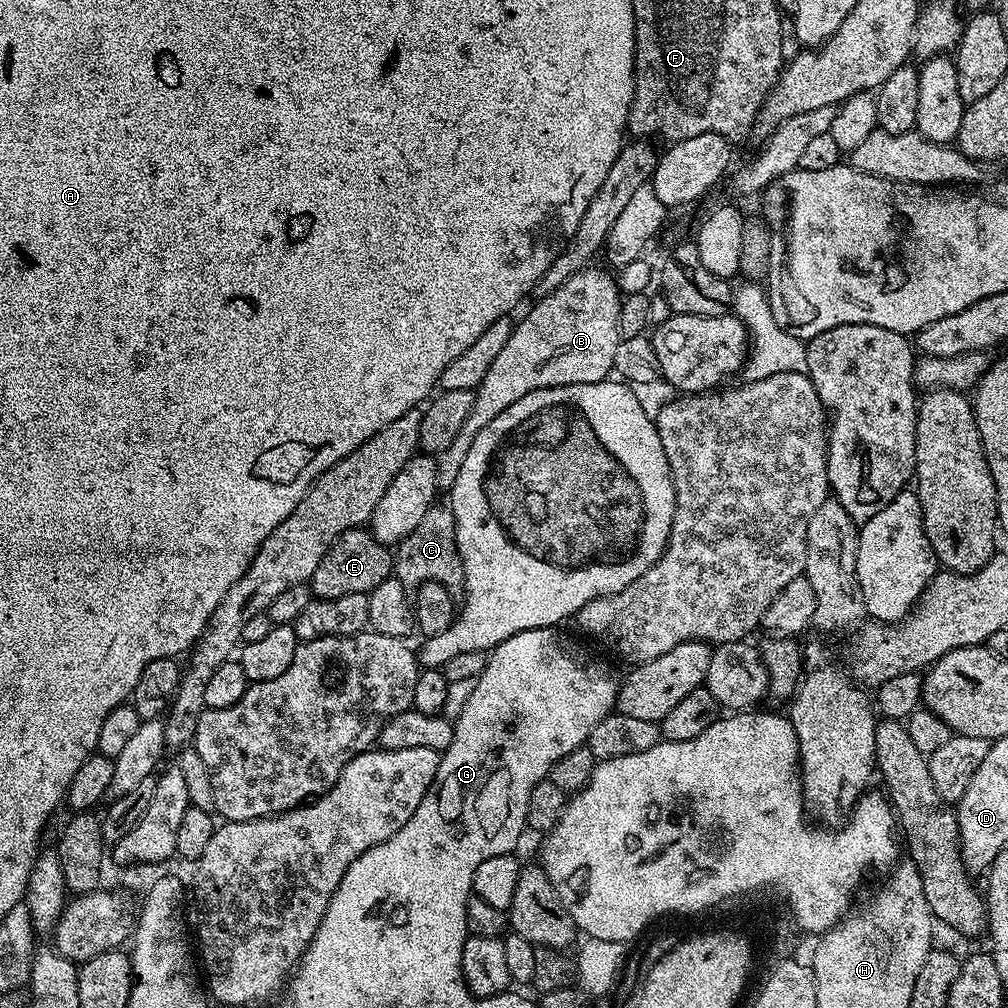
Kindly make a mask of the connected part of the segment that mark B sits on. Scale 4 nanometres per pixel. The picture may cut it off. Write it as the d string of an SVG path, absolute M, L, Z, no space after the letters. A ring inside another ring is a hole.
M597 266L583 268L582 271L566 278L558 290L539 297L536 305L521 320L515 321L510 342L494 358L486 378L474 389L476 398L462 430L458 430L454 442L446 446L436 456L438 470L438 489L441 493L451 493L454 482L458 482L458 473L462 471L462 462L474 446L474 438L506 406L518 398L526 398L534 390L557 388L571 384L597 384L609 379L614 366L614 354L620 341L618 314L622 293L616 286L613 273L603 272Z

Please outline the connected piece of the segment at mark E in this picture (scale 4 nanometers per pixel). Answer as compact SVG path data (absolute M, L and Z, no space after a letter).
M361 526L346 530L346 534L341 536L336 543L330 546L330 550L326 550L326 554L322 558L322 562L318 562L314 574L310 581L310 587L313 597L317 600L325 600L326 598L342 598L345 594L362 594L370 593L374 590L374 586L382 586L382 582L386 582L394 572L394 552L389 545L383 544L374 536L367 527Z

